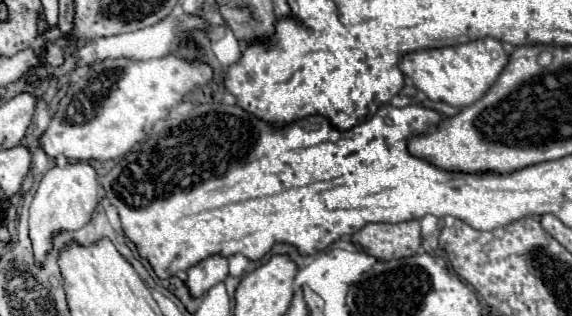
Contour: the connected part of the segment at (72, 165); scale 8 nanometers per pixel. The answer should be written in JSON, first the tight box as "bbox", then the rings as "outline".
{"bbox":[30,162,98,262],"outline":[[[66,162],[64,166],[50,168],[34,194],[30,206],[30,240],[34,248],[36,262],[44,262],[48,250],[52,248],[52,236],[64,230],[78,230],[88,224],[94,208],[98,204],[98,174],[90,162]]]}

